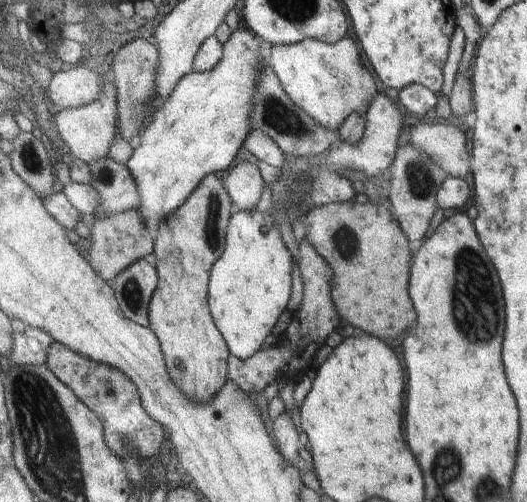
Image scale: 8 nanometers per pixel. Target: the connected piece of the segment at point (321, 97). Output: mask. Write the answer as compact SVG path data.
M350 37L334 44L306 39L296 44L274 45L270 54L269 65L281 80L286 94L324 128L341 130L355 112L366 118L373 99L380 93L372 75L362 65L358 47Z

